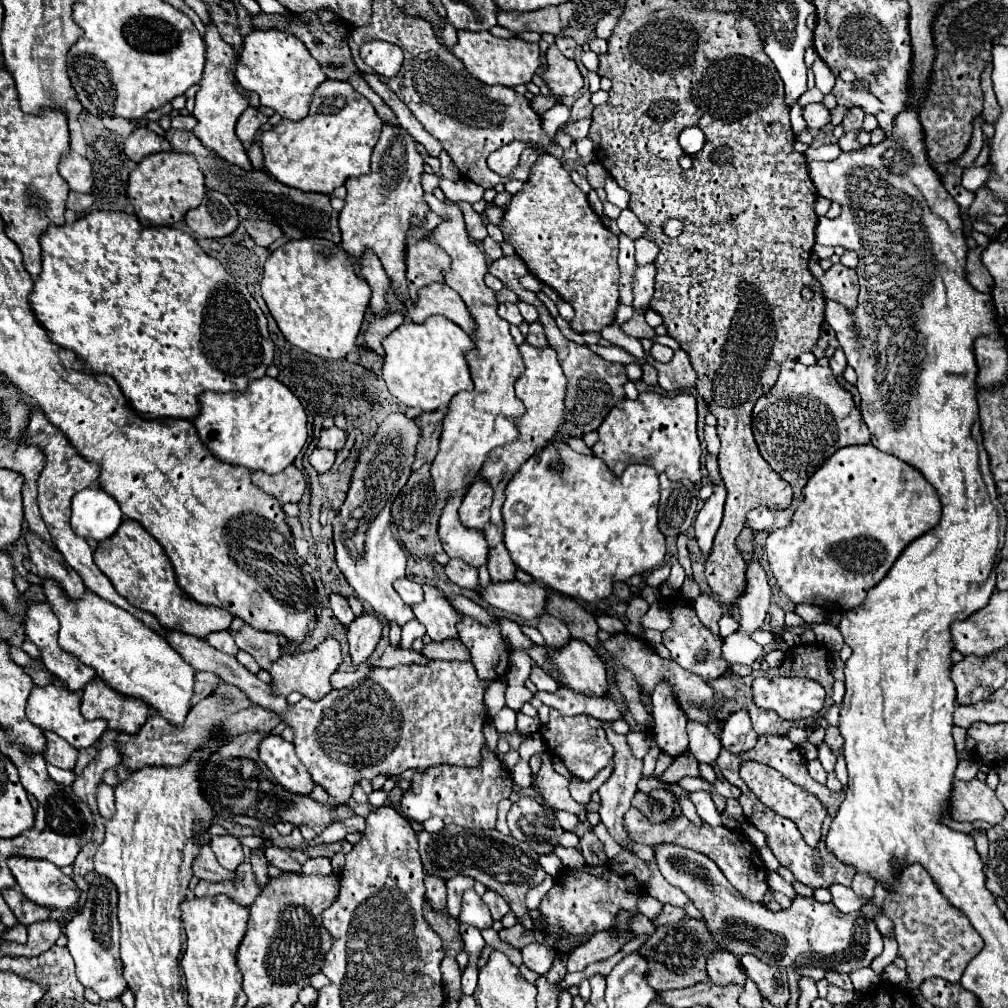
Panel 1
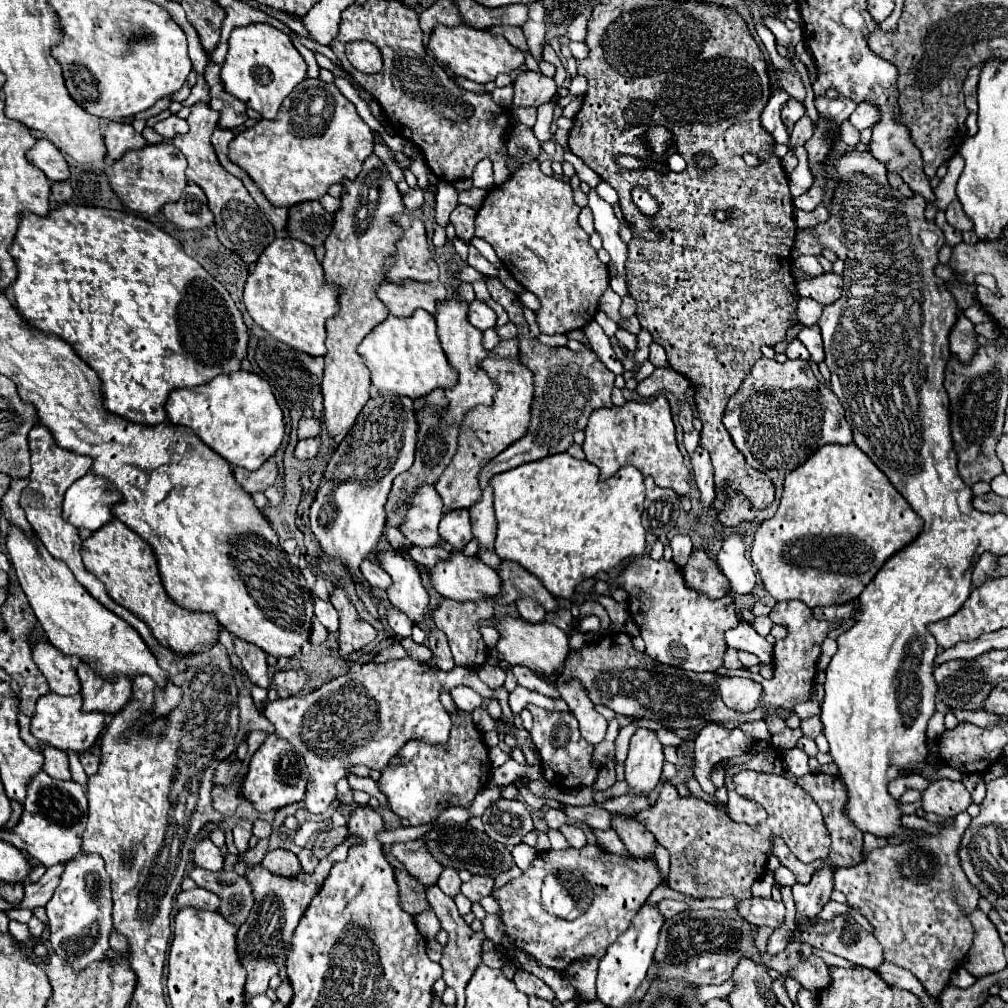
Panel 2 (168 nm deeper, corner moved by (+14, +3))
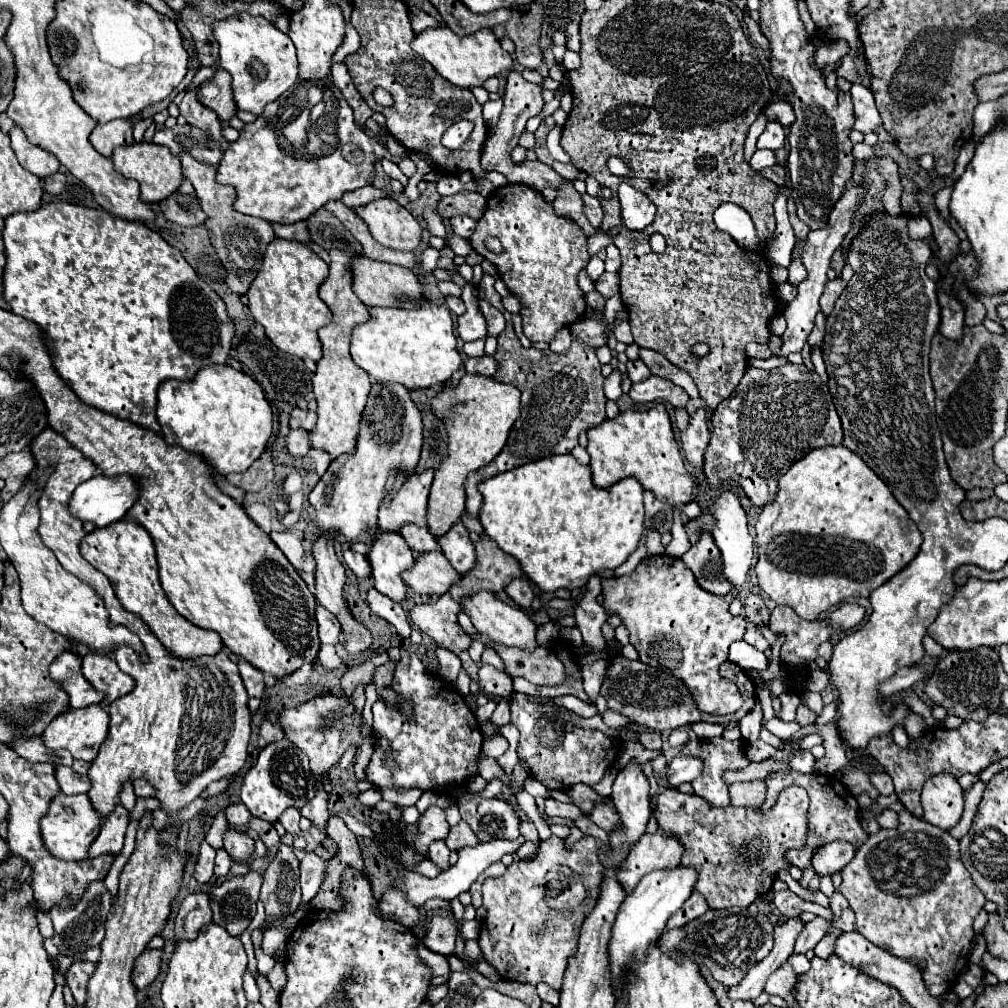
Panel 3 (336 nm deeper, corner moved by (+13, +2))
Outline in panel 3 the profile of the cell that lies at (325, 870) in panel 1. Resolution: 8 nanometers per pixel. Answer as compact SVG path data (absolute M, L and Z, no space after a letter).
M305 853L301 859L301 889L303 889L303 901L311 901L315 893L321 887L325 873L325 863L315 853Z

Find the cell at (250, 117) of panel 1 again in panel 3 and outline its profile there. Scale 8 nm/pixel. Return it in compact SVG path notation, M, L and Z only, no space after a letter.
M223 69L200 85L197 98L203 105L213 109L221 121L229 121L237 113L237 105L231 93L231 75Z

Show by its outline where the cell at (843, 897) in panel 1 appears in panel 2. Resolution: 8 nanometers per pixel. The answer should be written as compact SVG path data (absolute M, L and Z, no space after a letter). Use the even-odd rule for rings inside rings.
M962 812L956 816L956 822L944 832L914 834L898 846L888 844L884 848L870 850L860 864L850 868L836 868L834 872L834 888L840 890L846 896L848 904L872 924L874 936L884 948L884 960L910 970L930 996L942 994L942 990L950 982L950 974L964 960L972 946L974 928L968 920L968 914L978 908L980 892L966 880L958 860L958 846L970 820L970 814ZM952 874L958 874L958 888Z

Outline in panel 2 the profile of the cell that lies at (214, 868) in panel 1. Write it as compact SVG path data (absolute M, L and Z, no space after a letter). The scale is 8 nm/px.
M198 866L192 868L190 878L200 886L216 896L220 896L220 906L218 912L222 912L224 920L230 922L232 926L242 926L248 918L248 912L254 906L254 896L252 896L252 886L246 880L246 876L236 874L234 870L226 872L200 872Z

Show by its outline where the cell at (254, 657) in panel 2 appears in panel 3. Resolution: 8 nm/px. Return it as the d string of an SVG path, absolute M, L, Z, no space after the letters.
M239 657L237 665L239 665L239 673L243 677L243 683L245 683L245 689L247 689L249 697L261 697L263 691L265 691L263 673L259 669L255 669L249 661L243 661L243 657Z

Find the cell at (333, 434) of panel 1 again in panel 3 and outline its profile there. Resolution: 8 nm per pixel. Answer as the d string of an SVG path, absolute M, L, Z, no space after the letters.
M293 409L289 425L291 425L291 429L307 429L307 431L311 431L315 427L315 421L317 421L317 413L303 411L303 409Z

